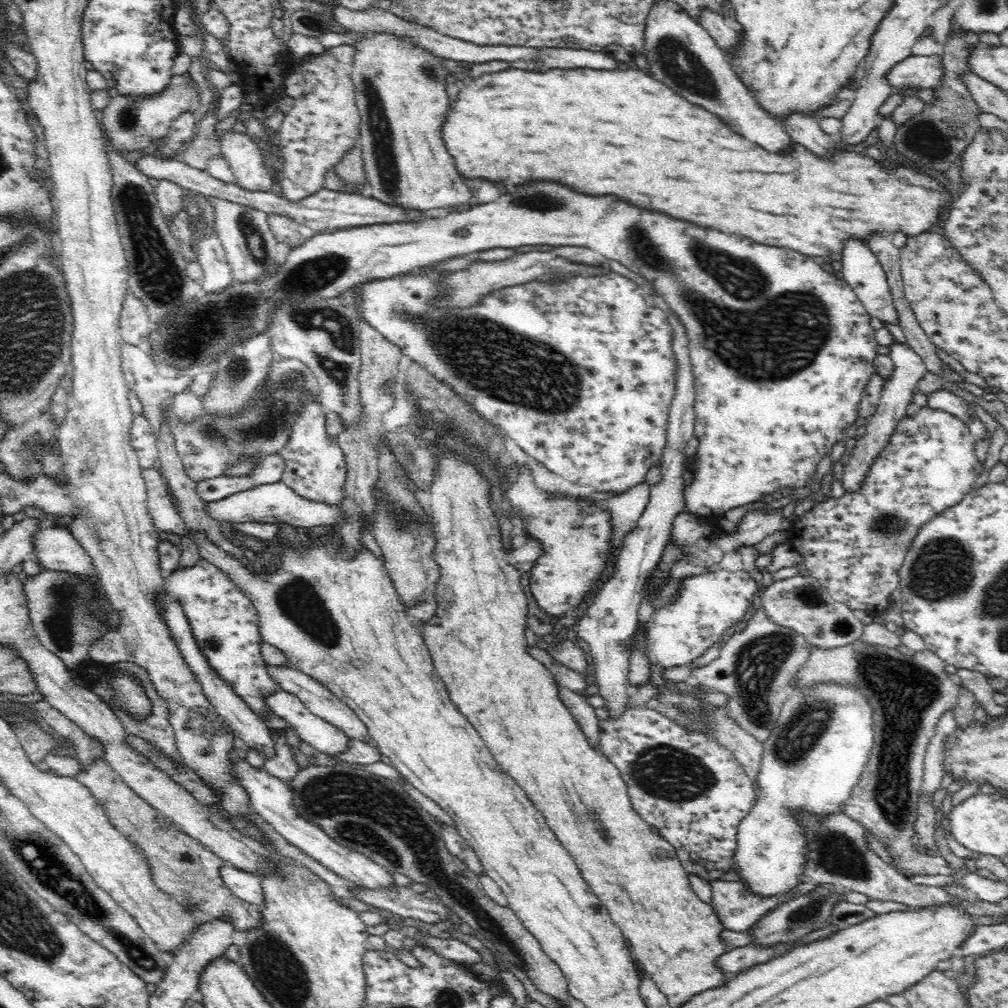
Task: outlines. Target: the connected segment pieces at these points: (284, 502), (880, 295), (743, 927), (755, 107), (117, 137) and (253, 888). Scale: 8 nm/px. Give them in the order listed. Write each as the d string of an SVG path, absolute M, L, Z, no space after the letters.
M282 481L274 484L260 484L250 490L236 492L228 498L218 502L210 502L207 506L210 516L221 526L234 524L234 522L264 522L264 524L292 524L292 526L320 526L320 524L334 524L338 518L343 517L340 504L326 504L315 500L306 500L294 492Z
M858 240L848 242L846 250L842 254L841 262L836 265L836 268L840 271L840 277L850 285L850 288L854 291L855 296L858 297L868 316L878 318L882 322L900 324L899 314L897 307L893 303L893 295L891 294L885 270L878 257L874 256L866 248L864 242L858 242Z
M719 878L708 880L711 886L711 902L712 908L716 911L722 926L726 930L734 930L734 932L748 931L754 926L764 915L776 909L782 902L790 900L792 897L807 895L812 892L818 883L812 882L810 879L800 882L796 888L792 888L790 892L784 892L780 896L757 896L748 890L745 882L724 881Z
M662 1L651 8L646 22L642 32L642 46L643 38L646 38L646 60L652 66L650 68L652 78L658 82L664 82L666 87L676 90L686 100L700 104L706 110L714 112L730 128L734 128L744 138L760 144L762 148L770 150L770 152L780 152L780 150L790 148L790 136L786 134L786 129L782 123L776 122L764 108L760 108L760 104L754 98L750 98L748 88L744 88L744 84L736 77L734 69L728 64L728 60L722 54L722 49L709 35L709 31L702 28L700 24L696 24L682 7L674 1Z
M189 75L171 78L171 84L161 93L149 97L114 97L107 108L98 110L108 146L118 152L144 152L147 147L154 146L156 139L169 136L168 131L172 122L186 112L196 111L201 98L198 86Z
M224 864L220 869L220 876L226 883L226 886L239 899L253 905L264 904L261 878L258 874L240 870L234 865Z

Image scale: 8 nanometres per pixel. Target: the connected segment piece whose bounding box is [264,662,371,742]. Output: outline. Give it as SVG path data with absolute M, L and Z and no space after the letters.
M266 662L266 666L264 667L268 669L268 675L281 687L281 691L287 691L298 696L298 699L306 704L316 716L337 726L346 736L349 736L350 739L359 741L367 740L371 742L371 734L367 726L362 722L362 719L344 701L328 691L323 684L319 683L315 678L304 674L294 666L274 666Z

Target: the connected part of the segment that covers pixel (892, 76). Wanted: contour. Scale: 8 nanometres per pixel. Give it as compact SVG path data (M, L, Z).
M910 55L888 72L888 84L896 89L931 89L944 82L939 55Z

